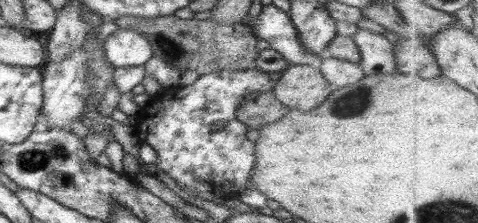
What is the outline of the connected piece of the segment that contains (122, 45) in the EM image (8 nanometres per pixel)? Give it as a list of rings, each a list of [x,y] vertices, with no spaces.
[[[118,28],[105,38],[102,48],[113,67],[141,66],[152,56],[148,40],[137,31]]]

